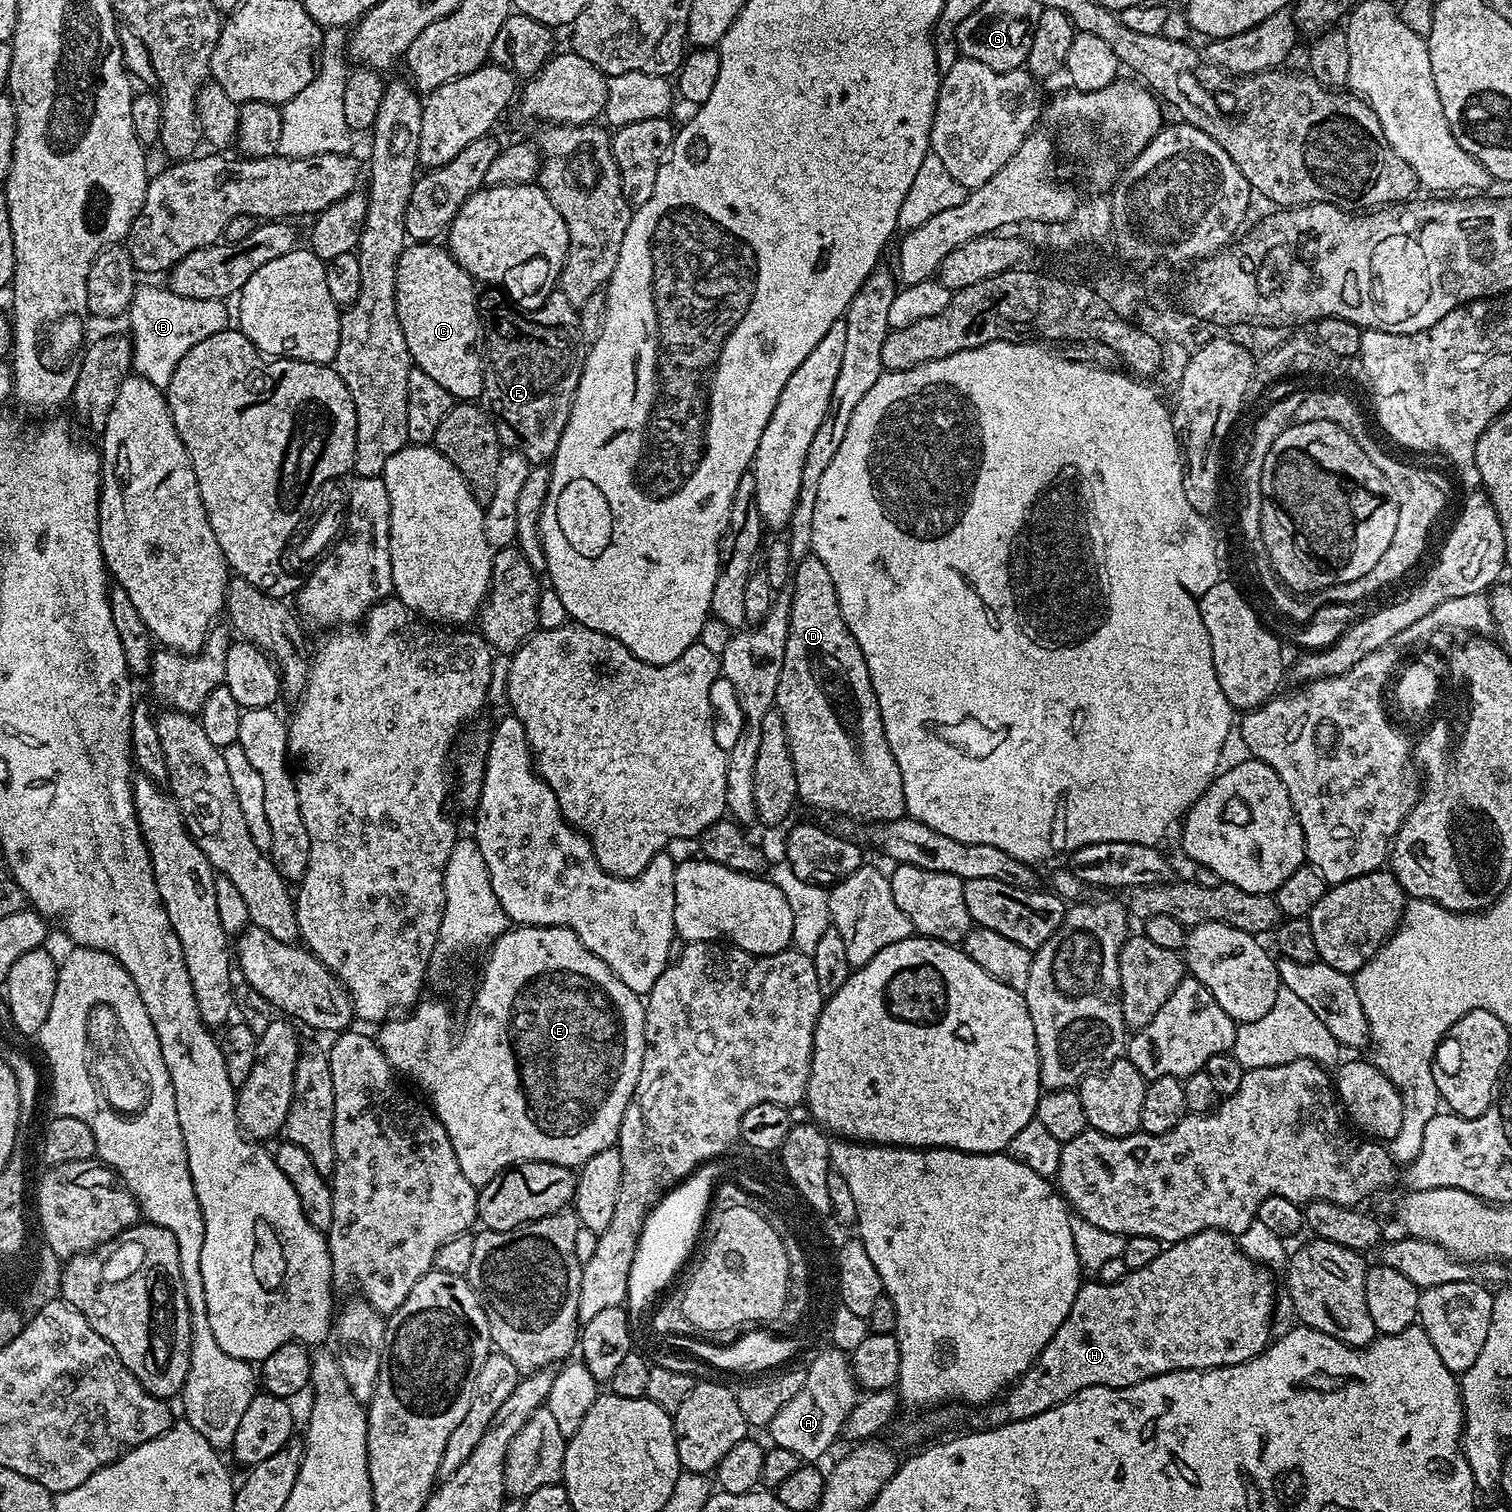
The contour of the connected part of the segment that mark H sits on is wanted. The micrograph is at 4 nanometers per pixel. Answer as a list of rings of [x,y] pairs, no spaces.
[[[1211,1228],[1179,1240],[1177,1244],[1161,1247],[1154,1262],[1131,1269],[1118,1282],[1081,1283],[1070,1314],[1066,1314],[1062,1326],[1058,1326],[1054,1338],[1050,1338],[1034,1363],[1003,1395],[979,1409],[980,1420],[984,1423],[981,1425],[989,1429],[1029,1420],[1034,1414],[1042,1414],[1090,1386],[1125,1388],[1167,1372],[1225,1368],[1254,1358],[1268,1347],[1273,1335],[1276,1284],[1271,1275],[1265,1265],[1253,1262],[1240,1249],[1237,1237],[1231,1232]]]

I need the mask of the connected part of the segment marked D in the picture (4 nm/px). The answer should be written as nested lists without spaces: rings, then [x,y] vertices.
[[[809,554],[795,563],[792,580],[794,591],[792,593],[792,613],[790,614],[790,634],[786,638],[786,658],[782,662],[782,674],[778,678],[774,708],[780,712],[785,720],[789,752],[793,756],[794,772],[797,774],[798,797],[820,812],[837,812],[840,816],[849,816],[850,819],[856,820],[855,822],[899,820],[905,815],[902,774],[898,774],[898,762],[894,762],[894,754],[890,754],[890,742],[886,742],[886,730],[882,726],[882,714],[878,710],[878,698],[874,694],[874,686],[870,682],[870,670],[862,658],[862,650],[858,646],[854,634],[850,634],[850,630],[842,618],[836,587],[834,581],[830,579],[830,570],[826,570],[824,563],[815,554]]]

